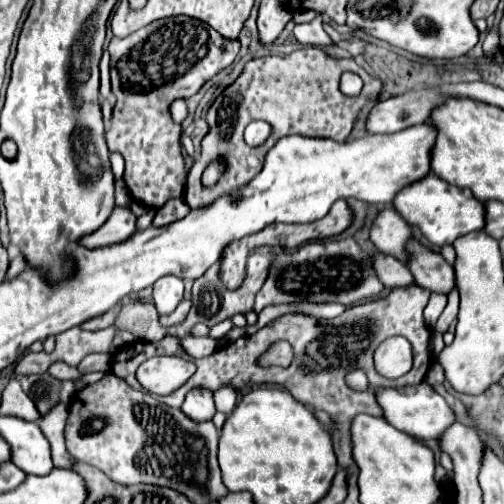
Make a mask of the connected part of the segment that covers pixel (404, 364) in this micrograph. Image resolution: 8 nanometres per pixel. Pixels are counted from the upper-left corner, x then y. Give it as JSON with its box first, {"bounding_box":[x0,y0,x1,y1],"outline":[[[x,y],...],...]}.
{"bounding_box":[374,337,412,379],"outline":[[[390,337],[376,349],[374,363],[380,375],[398,379],[412,369],[412,345],[404,337]]]}

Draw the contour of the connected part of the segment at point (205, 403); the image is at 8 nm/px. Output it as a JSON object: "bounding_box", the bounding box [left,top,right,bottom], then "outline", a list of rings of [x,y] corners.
{"bounding_box":[182,387,216,421],"outline":[[[200,387],[188,391],[186,401],[184,401],[184,405],[182,405],[182,411],[184,411],[188,417],[192,417],[194,421],[212,419],[214,413],[216,413],[214,399],[212,399],[212,391],[200,389]]]}

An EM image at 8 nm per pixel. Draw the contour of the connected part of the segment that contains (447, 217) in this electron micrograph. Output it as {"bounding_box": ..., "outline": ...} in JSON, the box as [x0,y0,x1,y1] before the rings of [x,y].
{"bounding_box":[392,173,484,247],"outline":[[[428,173],[426,177],[404,187],[394,197],[392,205],[410,227],[418,227],[422,235],[432,245],[438,245],[438,247],[446,243],[454,243],[458,237],[484,227],[484,205],[476,201],[476,197],[472,197],[468,189],[450,185],[448,181],[436,177],[434,173]]]}

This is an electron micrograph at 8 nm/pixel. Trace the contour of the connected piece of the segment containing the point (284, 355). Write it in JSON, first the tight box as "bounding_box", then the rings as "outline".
{"bounding_box":[260,341,292,367],"outline":[[[282,341],[282,343],[276,343],[262,359],[260,359],[260,365],[278,365],[278,367],[288,367],[292,363],[292,347]]]}

